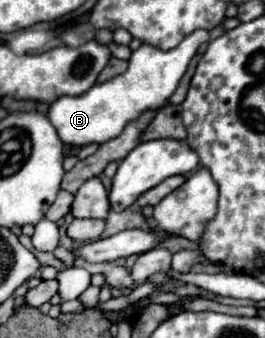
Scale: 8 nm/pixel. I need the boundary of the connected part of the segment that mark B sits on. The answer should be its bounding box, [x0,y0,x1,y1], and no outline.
[49,29,209,145]

